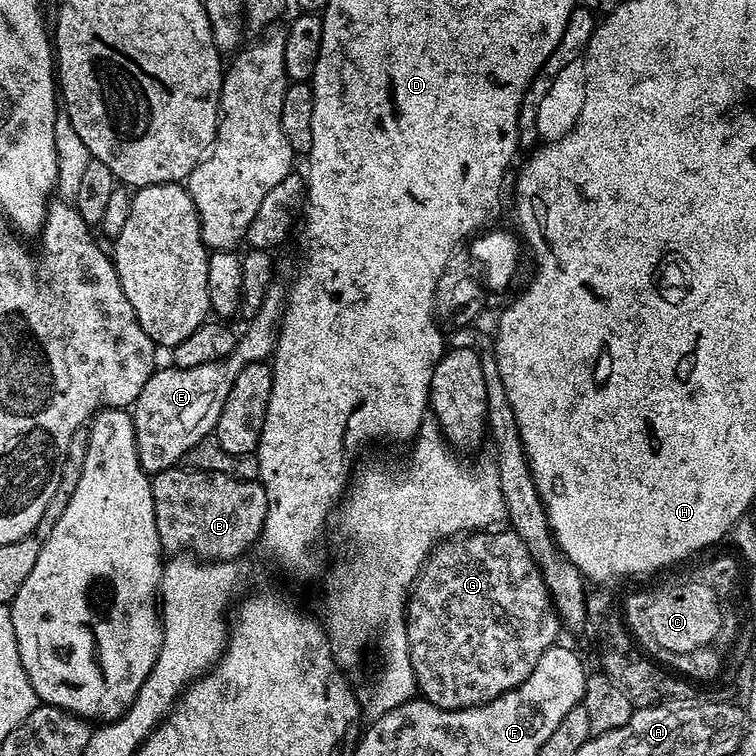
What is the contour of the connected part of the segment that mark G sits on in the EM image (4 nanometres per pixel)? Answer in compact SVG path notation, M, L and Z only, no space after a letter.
M477 530L459 536L453 536L433 547L432 553L416 573L416 580L411 584L406 605L406 623L408 625L408 662L414 670L416 687L419 695L441 708L447 710L471 710L479 704L491 704L494 698L503 696L505 692L519 688L522 682L533 679L538 658L544 656L546 649L557 643L556 635L562 629L562 621L557 615L549 596L549 590L544 584L543 574L537 560L531 557L522 538L513 530L496 532L497 530Z

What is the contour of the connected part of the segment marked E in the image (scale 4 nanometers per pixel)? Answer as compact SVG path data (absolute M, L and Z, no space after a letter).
M274 286L266 294L263 306L256 316L251 317L248 329L237 339L236 348L223 360L213 364L203 364L193 368L161 367L153 371L152 376L142 386L142 394L136 399L130 422L136 431L136 449L139 465L149 474L165 472L167 468L179 465L186 450L194 446L203 436L215 429L226 394L242 370L250 362L267 361L276 346L276 333L286 303L285 289Z

